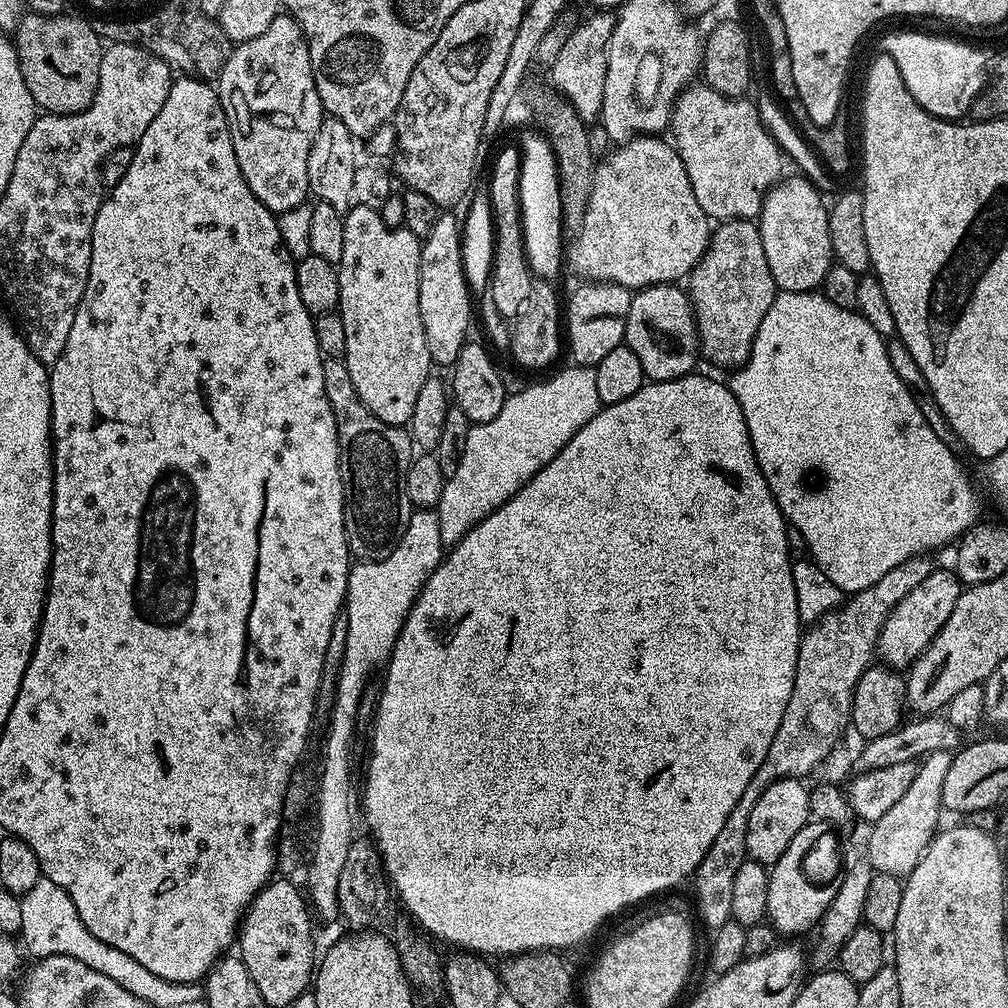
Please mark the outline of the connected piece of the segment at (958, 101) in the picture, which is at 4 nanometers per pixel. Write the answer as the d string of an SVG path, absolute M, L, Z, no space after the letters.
M894 32L886 35L880 46L885 55L894 58L914 100L932 116L948 120L965 117L987 85L988 65L983 52L964 42L922 32Z

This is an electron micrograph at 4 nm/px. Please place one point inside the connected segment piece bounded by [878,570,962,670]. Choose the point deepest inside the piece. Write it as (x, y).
(914, 622)

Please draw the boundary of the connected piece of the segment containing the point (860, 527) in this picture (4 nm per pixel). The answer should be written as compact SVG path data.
M777 291L774 302L770 306L770 310L766 310L766 318L762 318L762 326L758 326L758 334L754 338L754 346L752 352L748 356L748 363L735 369L731 373L730 387L734 398L738 398L738 406L742 406L742 414L746 418L746 430L750 430L750 442L754 446L754 454L758 458L758 466L762 470L762 474L766 478L766 482L770 486L770 494L774 494L774 498L780 507L780 513L784 515L785 521L791 527L802 530L802 538L806 538L806 546L808 547L807 555L822 570L822 574L826 574L826 578L830 578L830 582L834 582L834 586L841 588L846 594L861 592L870 586L874 586L874 582L878 582L881 578L886 578L886 574L890 574L890 570L894 570L894 566L902 566L902 562L906 562L915 556L923 556L925 554L935 553L935 548L940 548L943 544L951 545L953 542L959 541L960 537L977 523L980 512L980 500L976 497L976 492L972 489L972 480L968 477L966 469L960 465L960 460L956 457L957 453L950 446L946 446L946 442L942 442L942 438L938 438L938 434L934 434L934 430L930 430L930 422L926 422L926 418L922 418L922 410L918 410L918 402L914 402L914 398L910 394L910 390L906 390L906 382L902 382L902 378L898 378L897 371L890 364L890 354L888 353L888 345L885 337L880 337L880 332L867 320L864 316L859 316L859 311L843 308L842 306L834 306L834 302L830 302L819 291L814 292L781 292Z

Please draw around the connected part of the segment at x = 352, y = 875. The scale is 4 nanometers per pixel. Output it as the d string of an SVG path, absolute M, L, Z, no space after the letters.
M360 836L352 842L341 871L337 896L343 921L346 924L355 921L353 931L372 931L389 935L402 921L399 915L396 916L392 890L384 874L380 853L371 837Z

